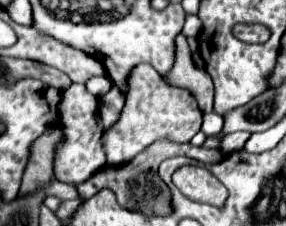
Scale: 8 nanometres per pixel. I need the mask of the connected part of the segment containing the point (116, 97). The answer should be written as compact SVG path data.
M112 84L110 92L102 96L100 100L100 118L102 118L102 126L108 128L112 126L112 122L118 120L120 110L124 108L124 94L120 94L120 90L116 90L116 84Z

